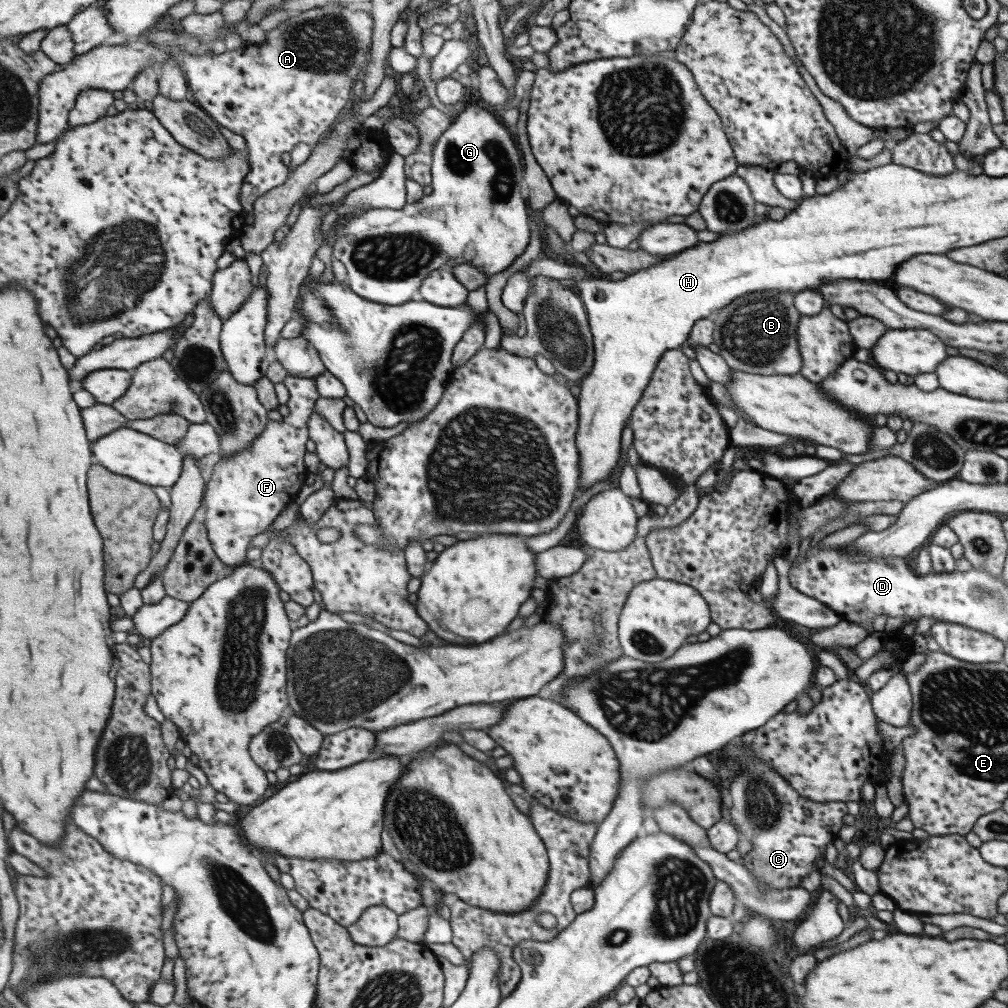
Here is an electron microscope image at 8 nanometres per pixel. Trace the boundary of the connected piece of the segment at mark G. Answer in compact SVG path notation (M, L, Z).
M469 105L468 107L466 107L465 110L458 115L456 121L452 123L452 127L450 127L448 131L444 133L444 136L441 136L440 143L436 144L434 150L432 175L433 175L433 184L432 184L433 191L431 192L430 195L423 196L422 199L420 199L416 203L410 203L401 210L395 210L393 208L385 208L385 207L369 209L368 211L363 211L359 215L355 215L354 217L349 217L342 225L336 226L336 243L334 244L332 258L337 258L338 260L343 261L346 264L346 268L348 270L348 280L349 280L348 286L351 287L355 292L357 292L359 296L372 300L373 302L376 303L390 303L395 305L408 303L410 300L419 297L420 288L421 285L424 283L425 279L428 279L429 276L431 276L433 272L439 270L439 268L444 268L444 269L447 268L448 266L447 261L450 258L456 260L456 266L465 263L472 264L473 266L477 266L477 268L480 268L481 272L483 272L483 274L487 274L487 278L489 278L490 276L499 274L499 272L502 273L507 267L511 266L511 264L513 264L513 262L517 260L517 256L521 256L521 254L525 252L525 248L529 246L529 240L531 240L531 228L529 228L529 204L526 193L529 186L526 183L526 167L525 167L524 153L520 150L520 141L518 141L518 137L516 137L514 130L505 126L505 123L501 119L497 118L495 114L491 114L489 110L486 110L481 106Z

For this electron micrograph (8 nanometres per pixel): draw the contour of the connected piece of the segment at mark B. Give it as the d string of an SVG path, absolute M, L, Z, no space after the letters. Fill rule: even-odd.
M761 291L739 296L711 316L713 321L712 343L719 348L718 355L731 370L760 375L791 375L800 372L802 360L797 348L796 328L800 317L794 307L792 292Z

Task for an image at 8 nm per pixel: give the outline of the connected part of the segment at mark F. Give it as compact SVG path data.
M289 375L283 382L289 390L289 415L281 422L269 422L256 442L236 455L220 459L204 501L206 528L215 552L231 567L245 563L251 540L265 533L277 516L297 498L307 480L305 454L309 442L309 419L320 398L316 380Z

